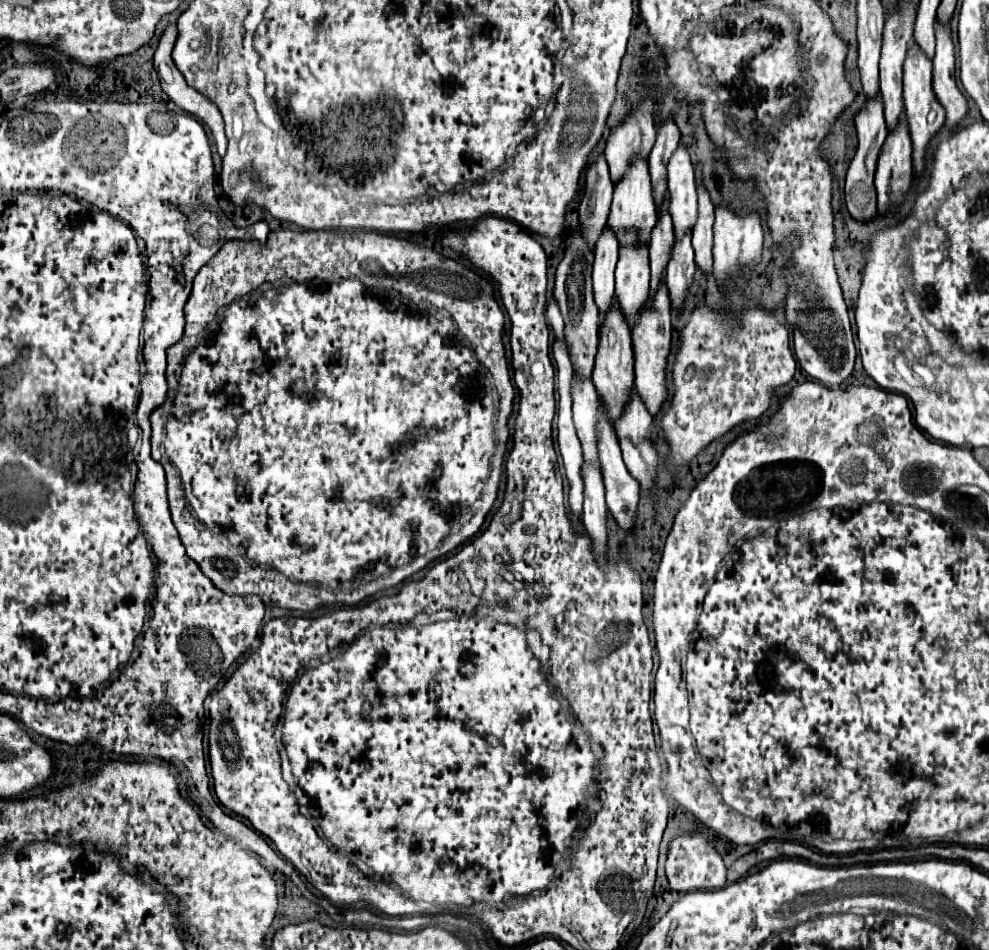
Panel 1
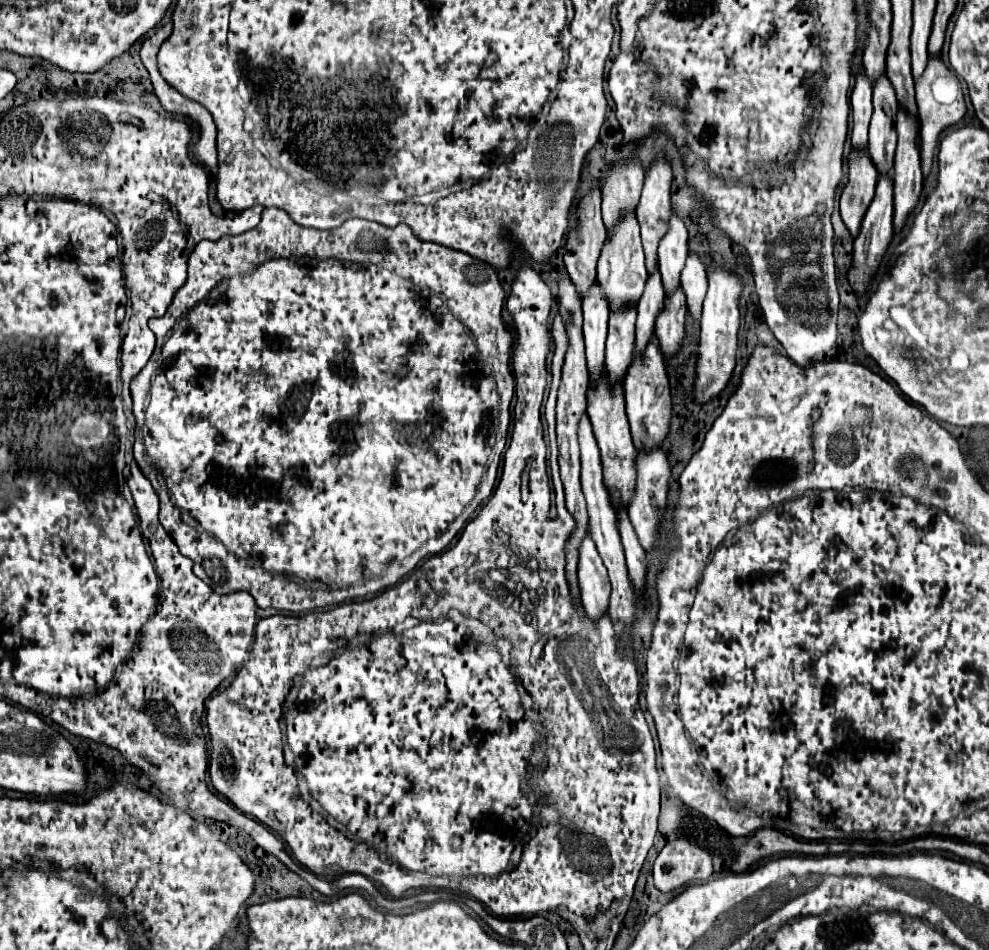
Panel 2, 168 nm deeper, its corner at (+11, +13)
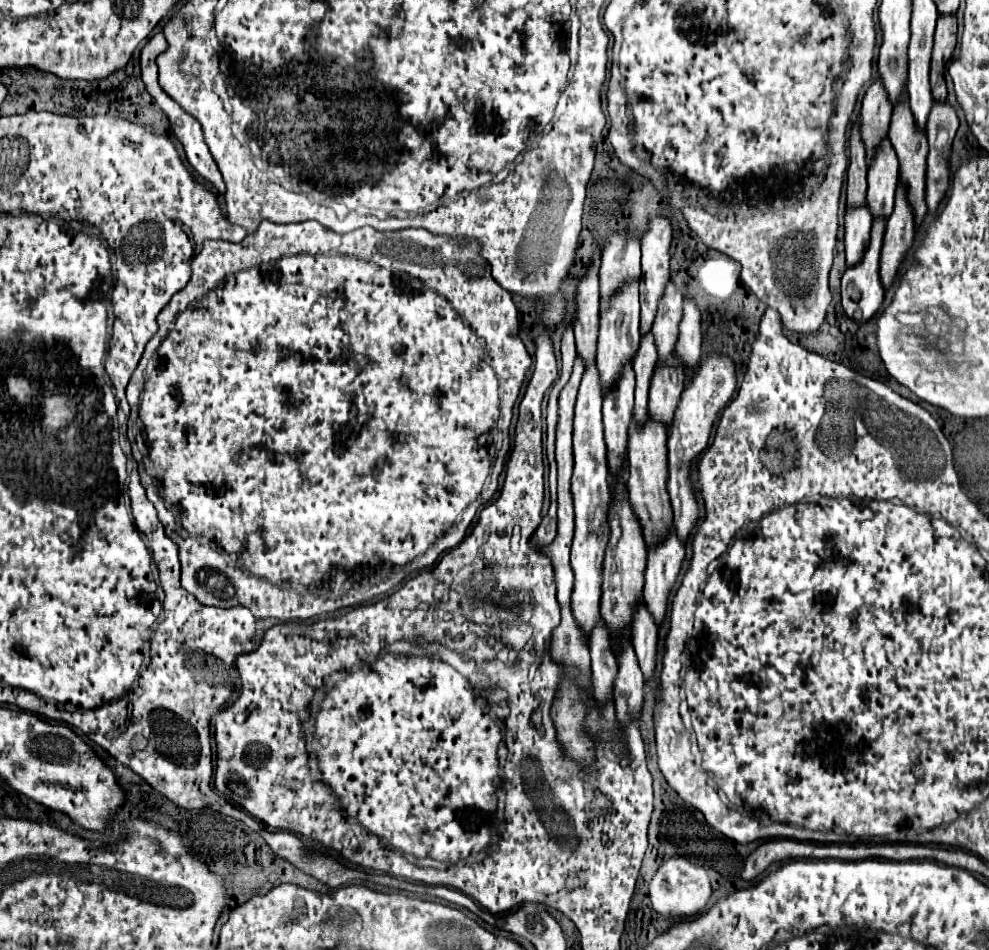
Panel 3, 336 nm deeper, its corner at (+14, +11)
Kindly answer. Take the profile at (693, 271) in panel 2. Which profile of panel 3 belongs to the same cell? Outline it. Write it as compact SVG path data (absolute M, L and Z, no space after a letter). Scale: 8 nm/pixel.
M684 298L682 304L682 320L680 320L680 336L676 342L676 354L684 362L684 368L694 368L702 354L702 322L700 310L694 298Z

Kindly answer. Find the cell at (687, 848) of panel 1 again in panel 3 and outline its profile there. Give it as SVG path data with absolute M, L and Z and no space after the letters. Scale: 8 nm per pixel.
M672 856L660 864L654 878L650 880L650 900L662 916L694 916L700 912L712 894L708 874L702 866L692 864L684 856Z

